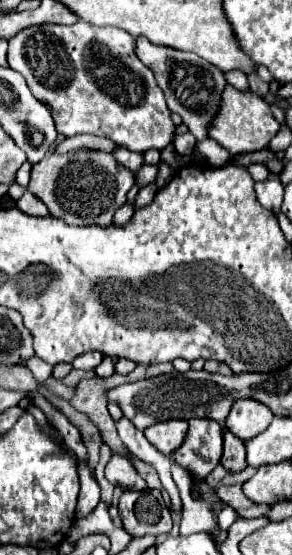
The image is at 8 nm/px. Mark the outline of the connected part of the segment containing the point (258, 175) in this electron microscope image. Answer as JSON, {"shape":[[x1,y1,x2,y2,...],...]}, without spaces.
{"shape":[[251,164,247,170,251,172,251,176,253,176,253,180,255,180,255,182,267,180,267,178,271,176,271,170,269,170,265,164]]}

